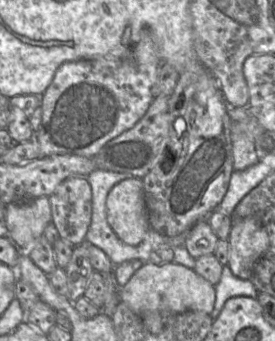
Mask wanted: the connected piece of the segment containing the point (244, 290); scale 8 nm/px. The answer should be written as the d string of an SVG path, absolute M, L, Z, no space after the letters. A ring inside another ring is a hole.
M228 265L223 266L220 280L214 287L215 304L210 314L212 320L218 317L227 299L236 296L247 296L256 299L259 293L250 280L234 276Z

